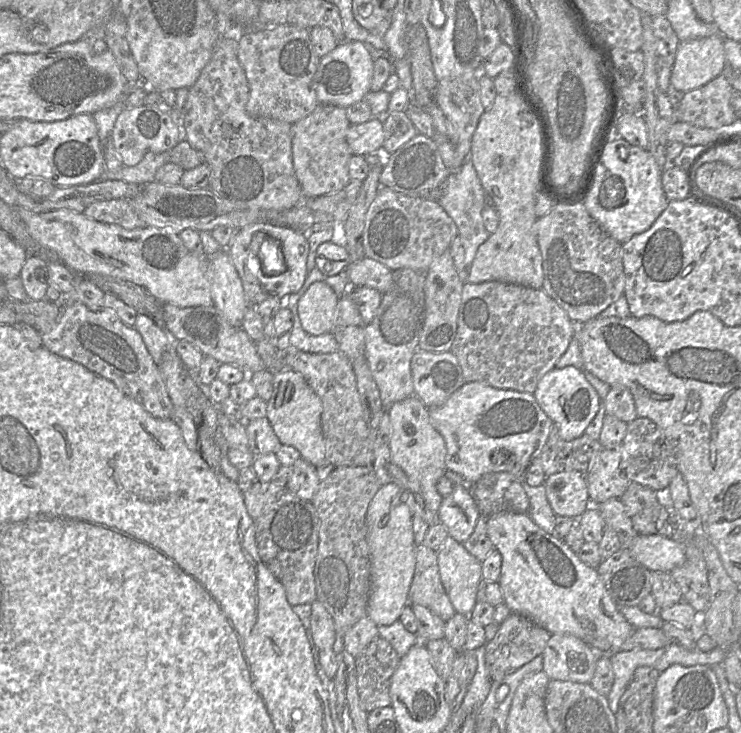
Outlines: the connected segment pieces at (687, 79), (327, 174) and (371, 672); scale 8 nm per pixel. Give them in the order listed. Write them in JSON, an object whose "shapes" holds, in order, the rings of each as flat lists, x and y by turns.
{"shapes":[[[721,34,682,41,671,68,670,86,688,92,719,76,725,67,724,37]],[[320,104,309,115,292,124,293,168,305,198,340,191,350,182,348,163,353,153,346,141,350,125,344,108]],[[377,636,354,659,359,699,366,712,391,705,391,677,400,658,388,641]]]}

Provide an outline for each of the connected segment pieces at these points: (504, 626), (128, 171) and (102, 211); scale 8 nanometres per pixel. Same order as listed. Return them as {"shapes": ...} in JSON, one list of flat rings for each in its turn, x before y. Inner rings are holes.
{"shapes":[[[511,614,499,625,491,641,485,644,485,664,493,681,498,681,512,674,520,667,541,655,551,634,524,615]],[[168,152,147,153,134,166,121,166,115,171,104,171,100,180,120,180,137,185,144,185,156,181,158,168,168,162]],[[125,199,94,202,85,208,83,214,95,221,116,224,127,230,146,227,129,200]]]}

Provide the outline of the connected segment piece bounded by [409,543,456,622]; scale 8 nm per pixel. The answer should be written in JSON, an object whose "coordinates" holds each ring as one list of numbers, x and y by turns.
{"coordinates":[[422,543,416,547,409,603,428,608,445,622,456,613,441,582,437,552]]}

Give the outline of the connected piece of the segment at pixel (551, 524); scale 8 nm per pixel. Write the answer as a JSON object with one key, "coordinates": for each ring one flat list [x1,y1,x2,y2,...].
{"coordinates":[[523,482,523,489,529,499,529,509,527,514,533,522,545,532,553,536,558,536,555,533,556,515,546,498,544,484,530,486,526,482]]}

